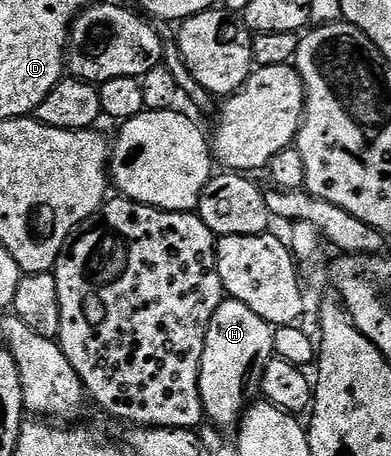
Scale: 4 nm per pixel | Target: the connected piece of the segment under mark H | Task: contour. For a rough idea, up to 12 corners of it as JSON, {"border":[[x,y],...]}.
{"border":[[232,299],[207,327],[205,417],[236,426],[275,355],[274,326]]}

